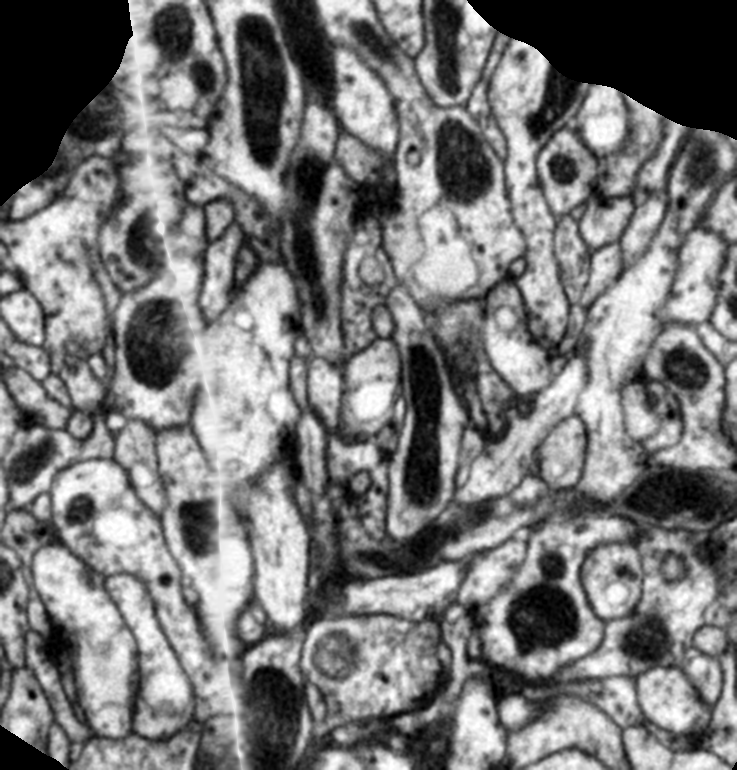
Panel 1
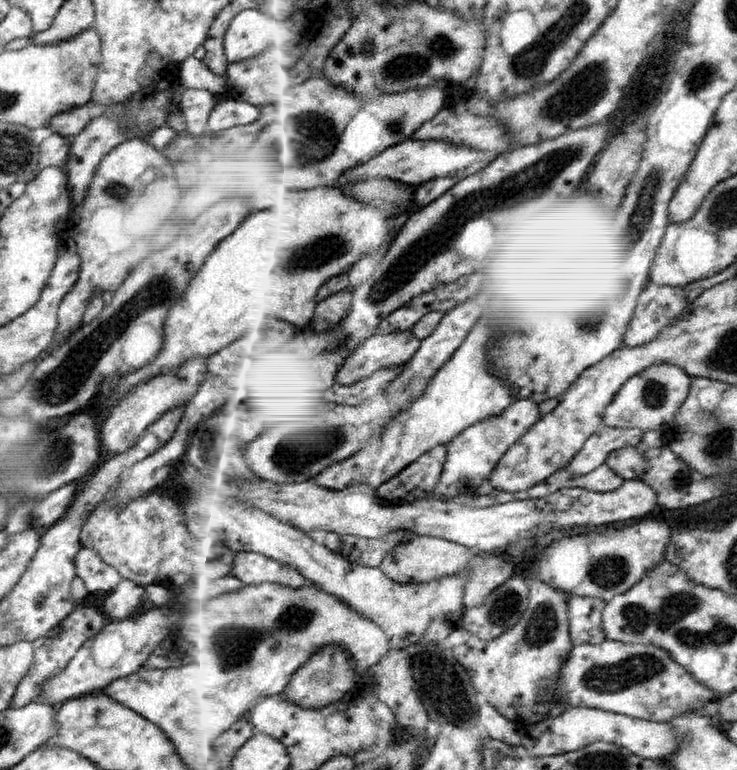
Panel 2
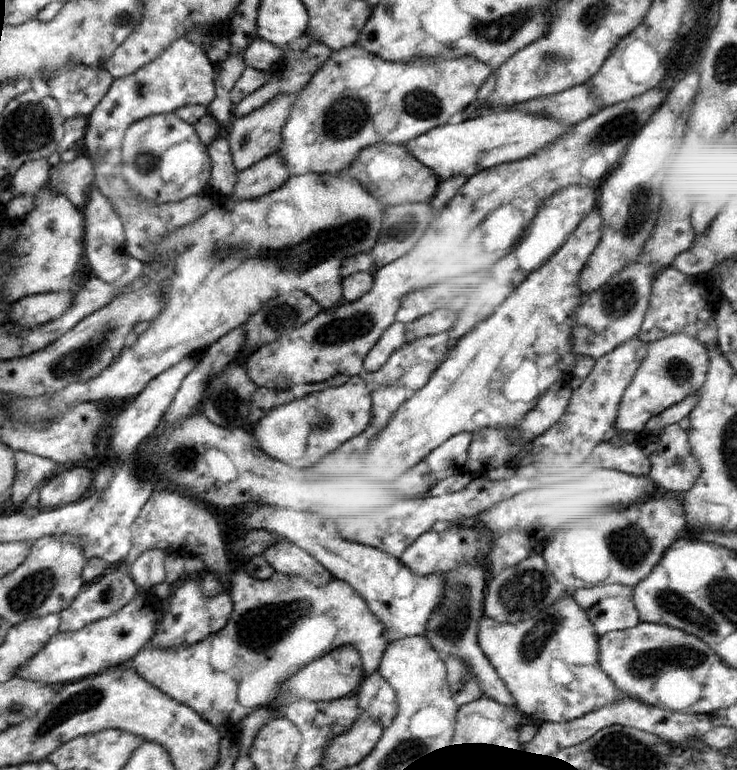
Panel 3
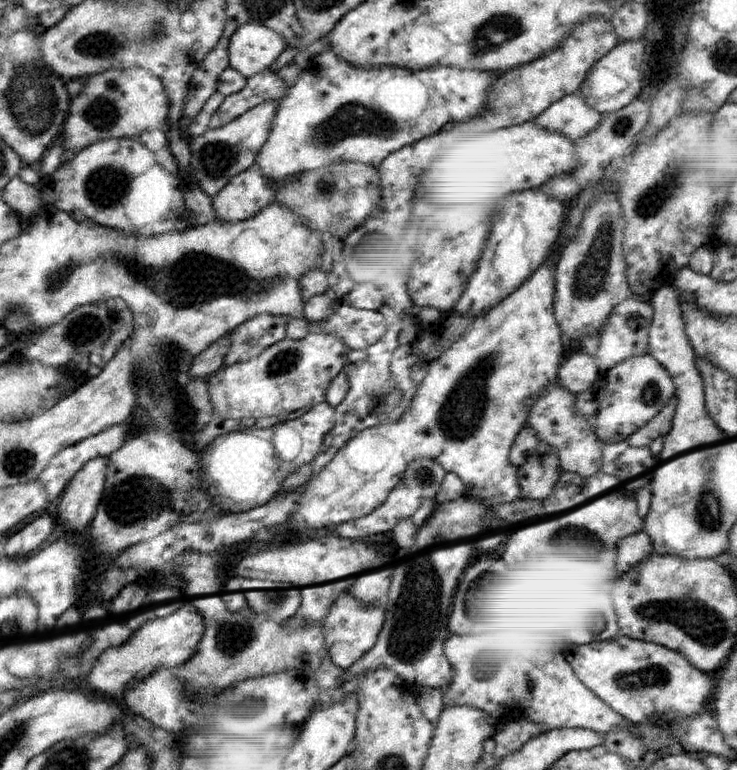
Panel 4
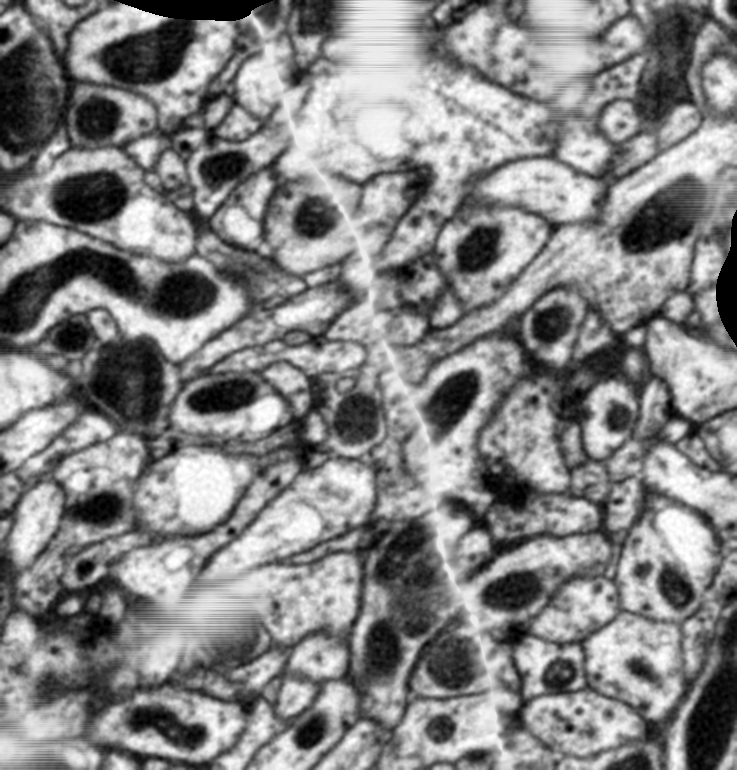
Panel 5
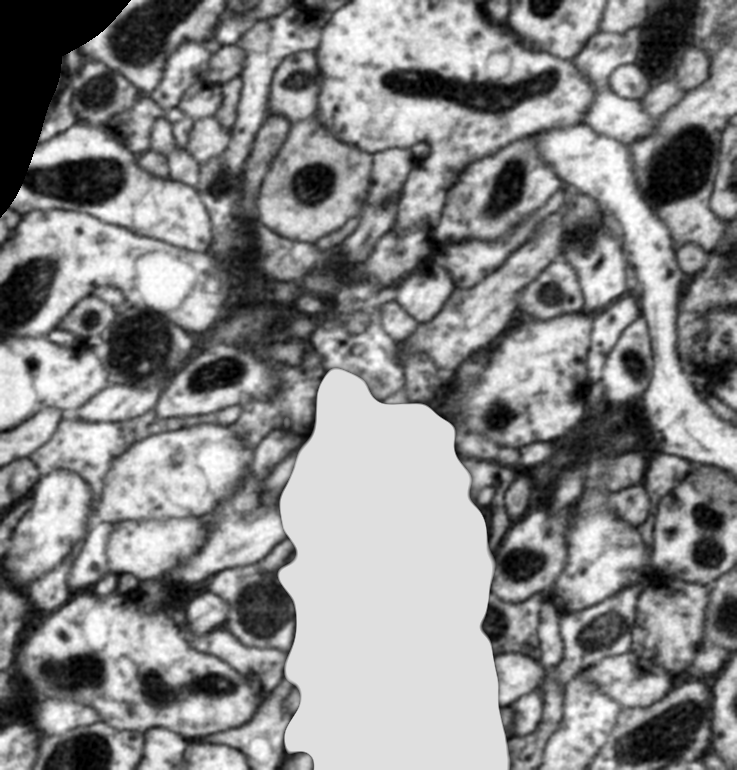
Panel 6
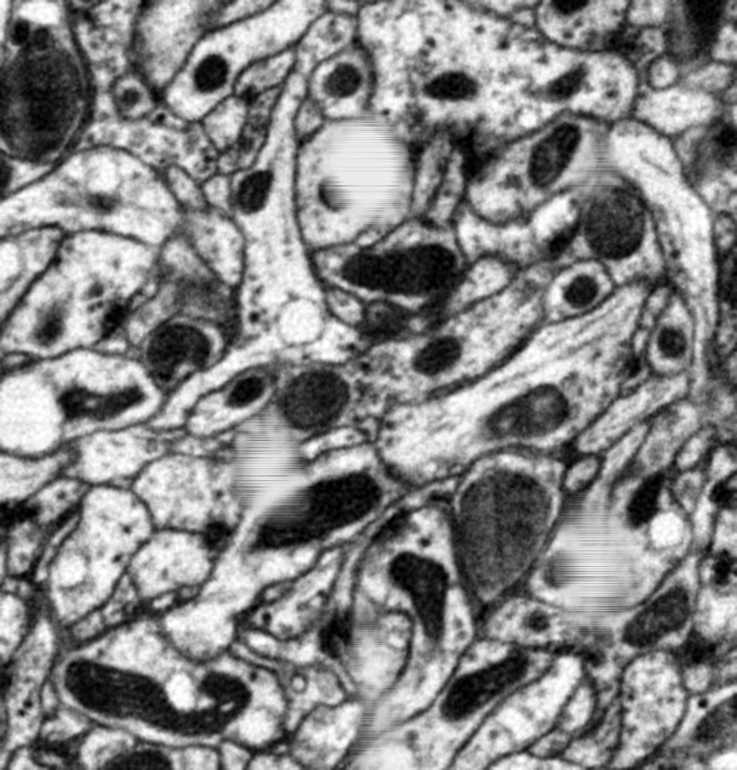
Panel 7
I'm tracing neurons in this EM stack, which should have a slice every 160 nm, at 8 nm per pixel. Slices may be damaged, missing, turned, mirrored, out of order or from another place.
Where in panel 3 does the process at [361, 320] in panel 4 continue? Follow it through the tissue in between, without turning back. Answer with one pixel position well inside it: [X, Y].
[437, 298]

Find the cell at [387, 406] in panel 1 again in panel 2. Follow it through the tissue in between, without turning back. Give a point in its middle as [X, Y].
[384, 351]

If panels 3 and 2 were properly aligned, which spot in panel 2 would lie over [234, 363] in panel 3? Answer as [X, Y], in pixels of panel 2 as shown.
[204, 392]

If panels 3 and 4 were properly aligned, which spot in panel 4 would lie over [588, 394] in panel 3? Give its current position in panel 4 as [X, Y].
[561, 424]

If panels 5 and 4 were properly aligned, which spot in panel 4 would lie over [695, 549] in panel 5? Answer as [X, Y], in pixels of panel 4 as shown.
[725, 491]

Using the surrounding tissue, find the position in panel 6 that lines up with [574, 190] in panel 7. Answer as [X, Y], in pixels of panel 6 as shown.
[540, 196]

